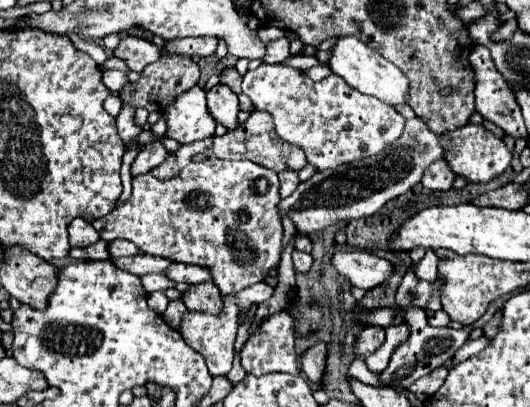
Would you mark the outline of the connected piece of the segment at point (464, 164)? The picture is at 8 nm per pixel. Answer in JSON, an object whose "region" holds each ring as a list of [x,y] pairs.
{"region":[[[465,124],[441,138],[441,144],[447,150],[447,162],[455,170],[457,176],[467,178],[469,182],[489,182],[491,178],[499,176],[511,162],[511,152],[505,148],[501,138],[495,138],[479,124]]]}

